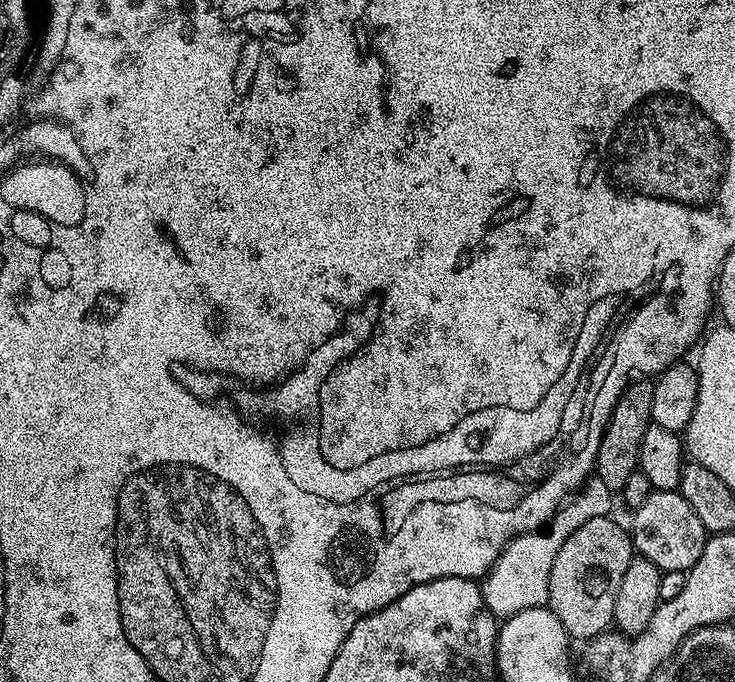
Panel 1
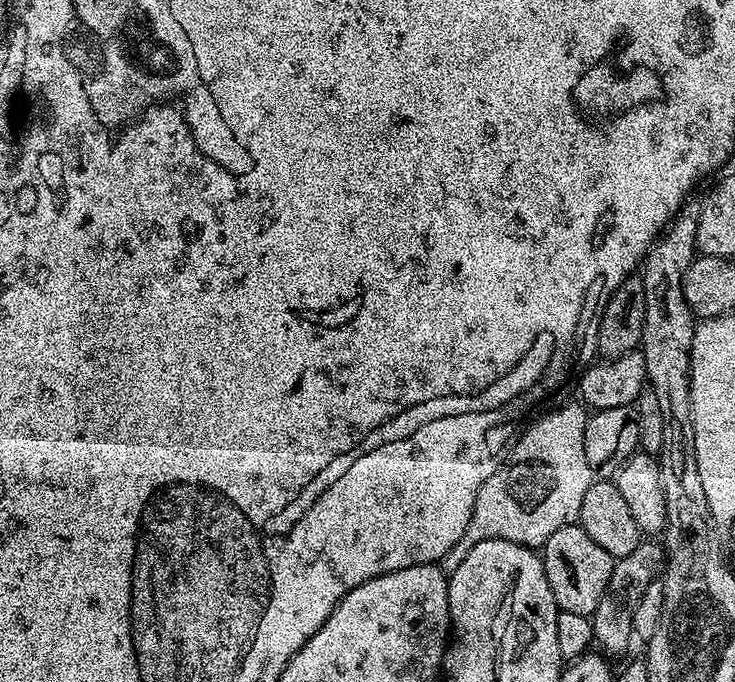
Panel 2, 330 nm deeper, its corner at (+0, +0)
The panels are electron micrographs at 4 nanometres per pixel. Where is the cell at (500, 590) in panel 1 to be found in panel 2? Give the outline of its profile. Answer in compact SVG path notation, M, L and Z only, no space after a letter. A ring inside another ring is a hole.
M561 403L537 415L519 433L500 469L482 482L462 538L438 562L445 574L458 570L478 542L505 540L540 550L550 534L579 521L582 498L594 477L590 466L586 466L586 422L590 412L583 403L575 403Z

